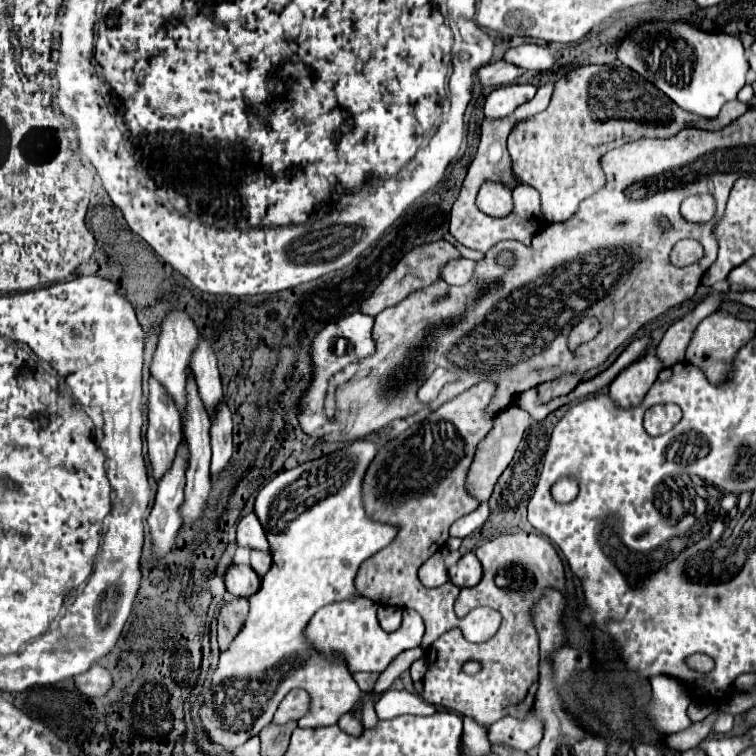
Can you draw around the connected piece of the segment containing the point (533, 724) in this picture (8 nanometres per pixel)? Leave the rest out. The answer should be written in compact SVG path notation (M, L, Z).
M532 708L526 718L514 718L514 716L506 716L498 722L494 722L488 728L488 738L490 742L502 742L508 744L516 750L524 750L528 752L530 748L538 746L544 730L542 730L544 722L536 716L536 708Z

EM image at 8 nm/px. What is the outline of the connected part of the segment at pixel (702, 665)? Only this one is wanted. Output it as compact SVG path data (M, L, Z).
M694 654L694 656L688 656L686 664L692 668L692 670L698 670L698 672L708 672L708 666L714 666L714 660L706 654Z

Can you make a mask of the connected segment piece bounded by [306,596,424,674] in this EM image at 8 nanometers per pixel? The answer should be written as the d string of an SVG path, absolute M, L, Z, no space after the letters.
M360 596L354 600L336 602L336 604L320 608L312 616L306 632L308 632L306 638L312 640L312 644L316 644L316 648L320 648L320 652L332 654L332 652L340 650L346 658L350 672L378 672L380 674L388 668L388 664L398 654L420 646L422 634L424 634L424 622L416 612L404 610L404 622L402 622L400 630L388 634L378 624L376 604L372 600Z

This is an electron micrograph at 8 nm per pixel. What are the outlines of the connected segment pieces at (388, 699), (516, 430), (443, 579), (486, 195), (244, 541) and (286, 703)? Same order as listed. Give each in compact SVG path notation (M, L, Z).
M414 682L414 692L408 690L388 690L376 702L376 714L380 720L390 720L402 714L416 714L416 716L432 716L436 708L422 700L422 682Z
M512 406L512 408L506 408L504 412L500 412L494 420L494 428L492 432L484 438L484 442L478 446L478 452L476 452L476 458L470 466L470 472L468 472L468 492L472 492L472 496L476 496L480 502L488 500L490 494L492 494L492 488L496 484L496 480L500 478L500 474L506 470L506 466L512 462L514 458L514 452L518 448L518 444L522 442L524 438L524 432L528 430L530 426L530 414L520 408L520 406Z
M443 547L435 552L422 566L420 566L420 580L424 586L428 588L438 588L442 584L448 582L448 572L446 572L446 564L444 556L448 554L447 547Z
M484 182L478 198L476 198L476 206L484 212L490 214L494 218L502 218L508 216L514 208L514 200L512 200L512 188L508 188L506 184L500 182Z
M248 514L238 522L236 542L238 542L238 546L246 546L252 550L260 550L260 552L270 552L270 544L266 540L266 534L264 534L256 514Z
M296 688L292 692L288 692L288 696L280 702L276 714L274 714L274 722L276 724L286 724L288 720L300 720L310 708L310 696L306 690Z

